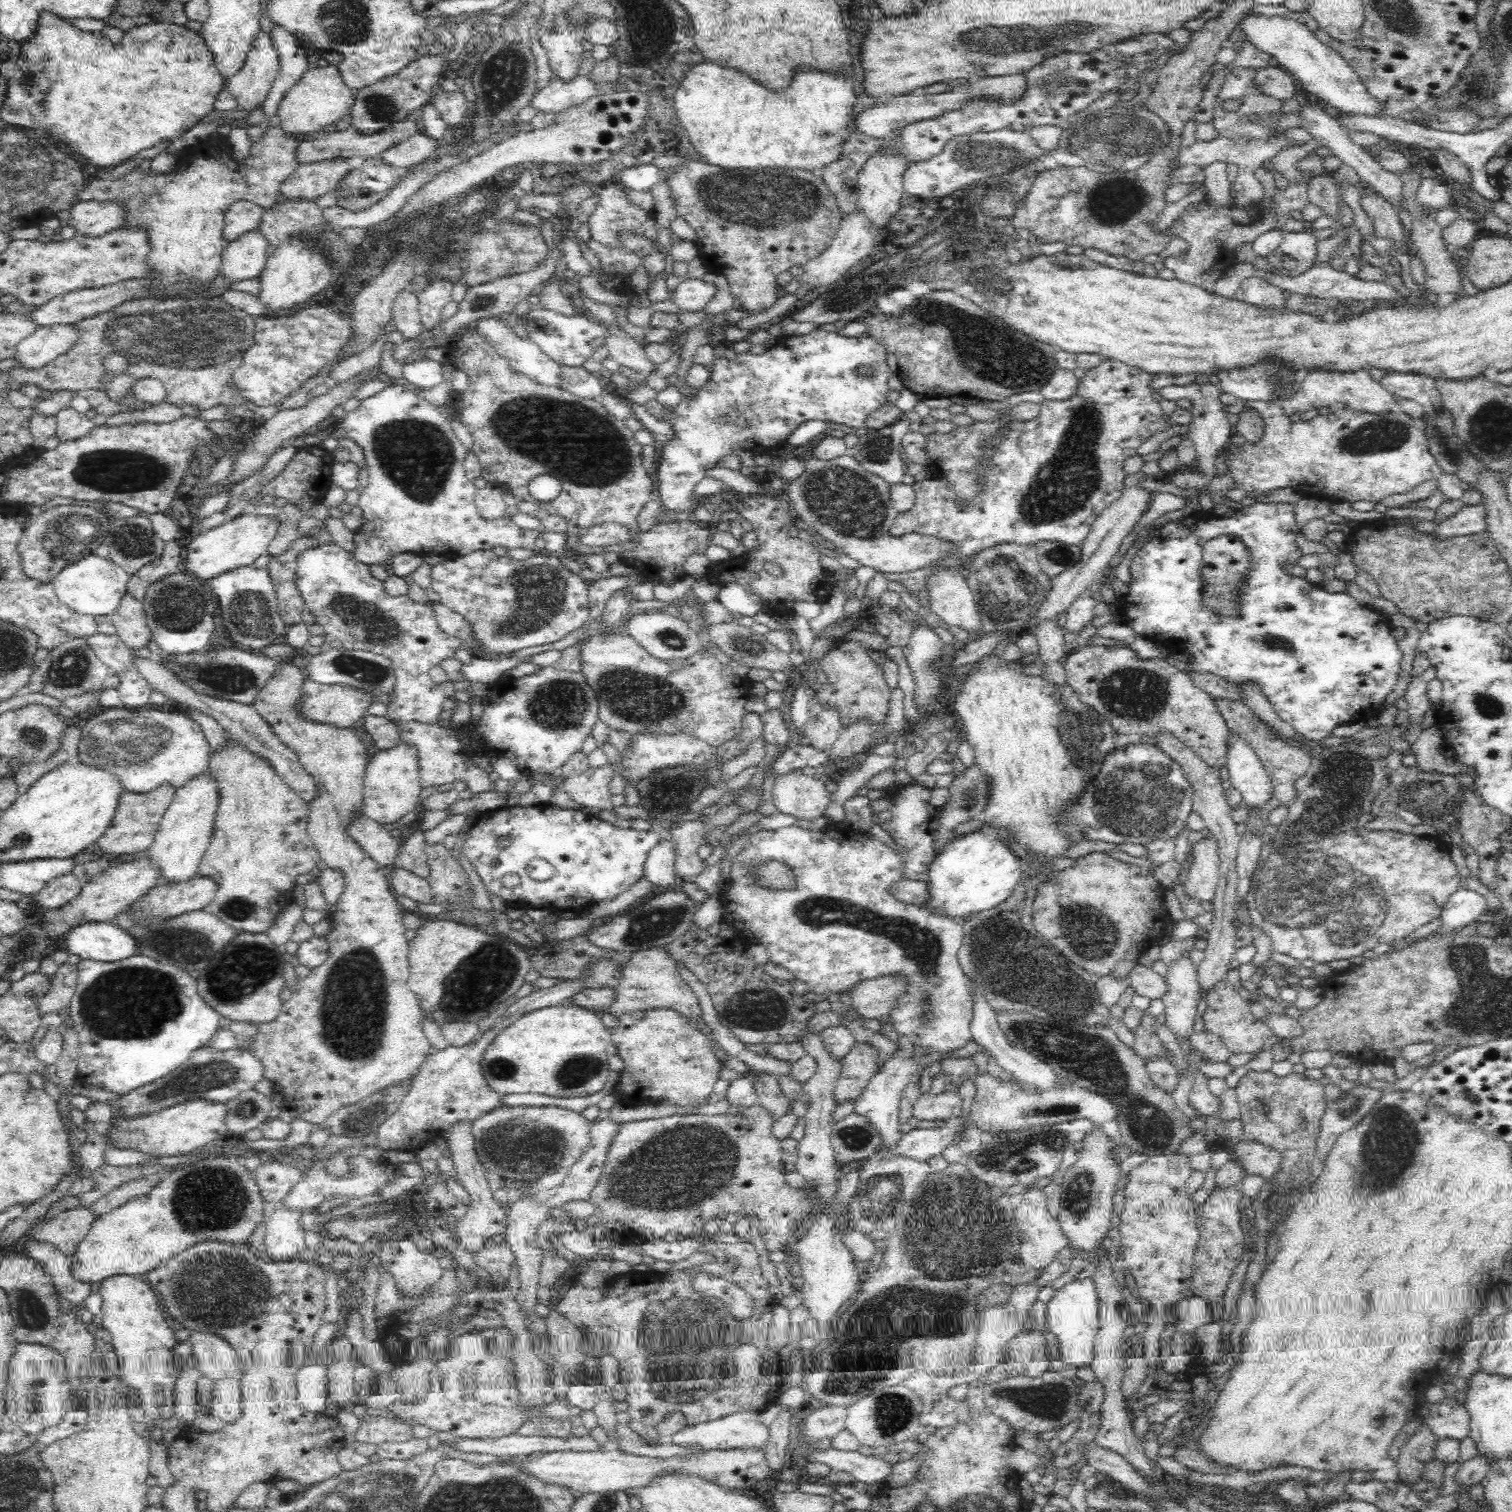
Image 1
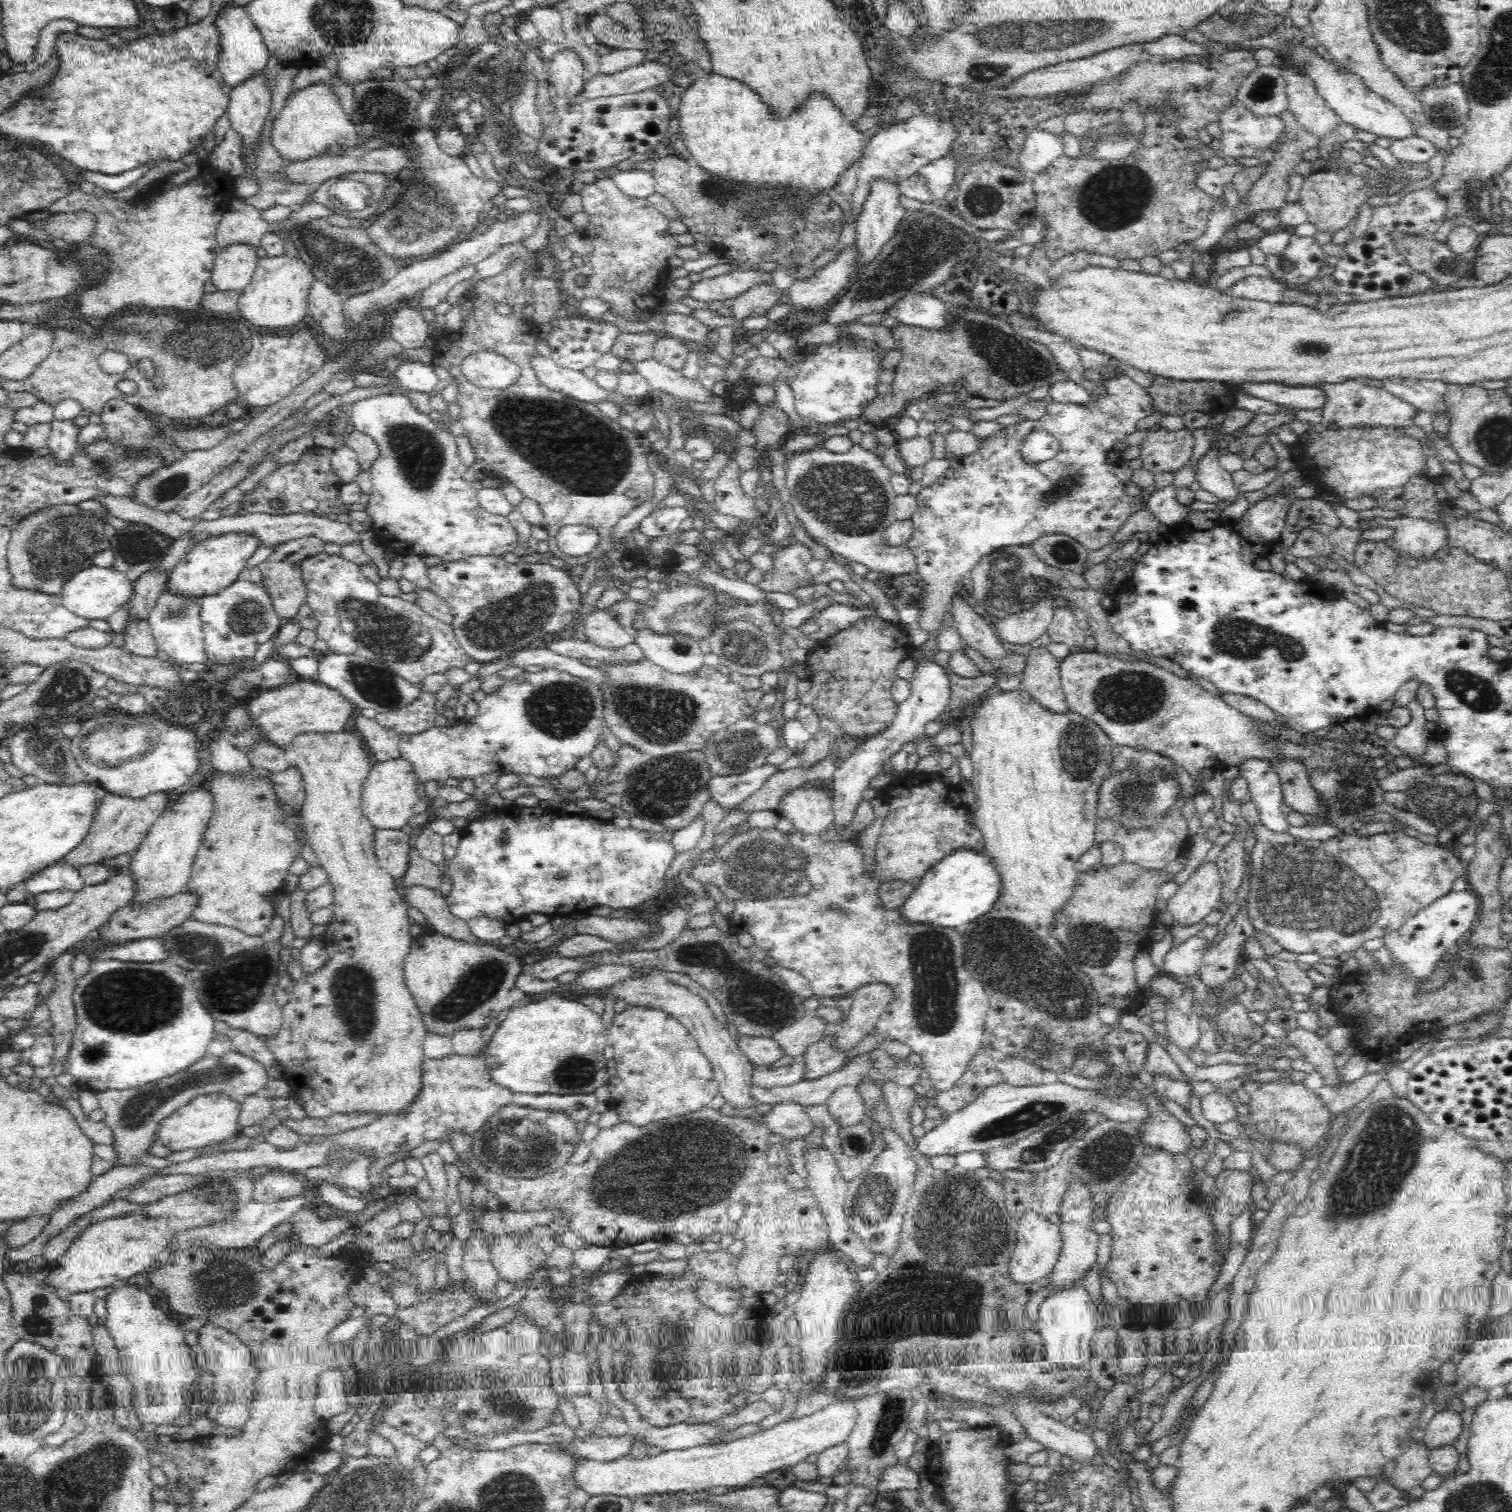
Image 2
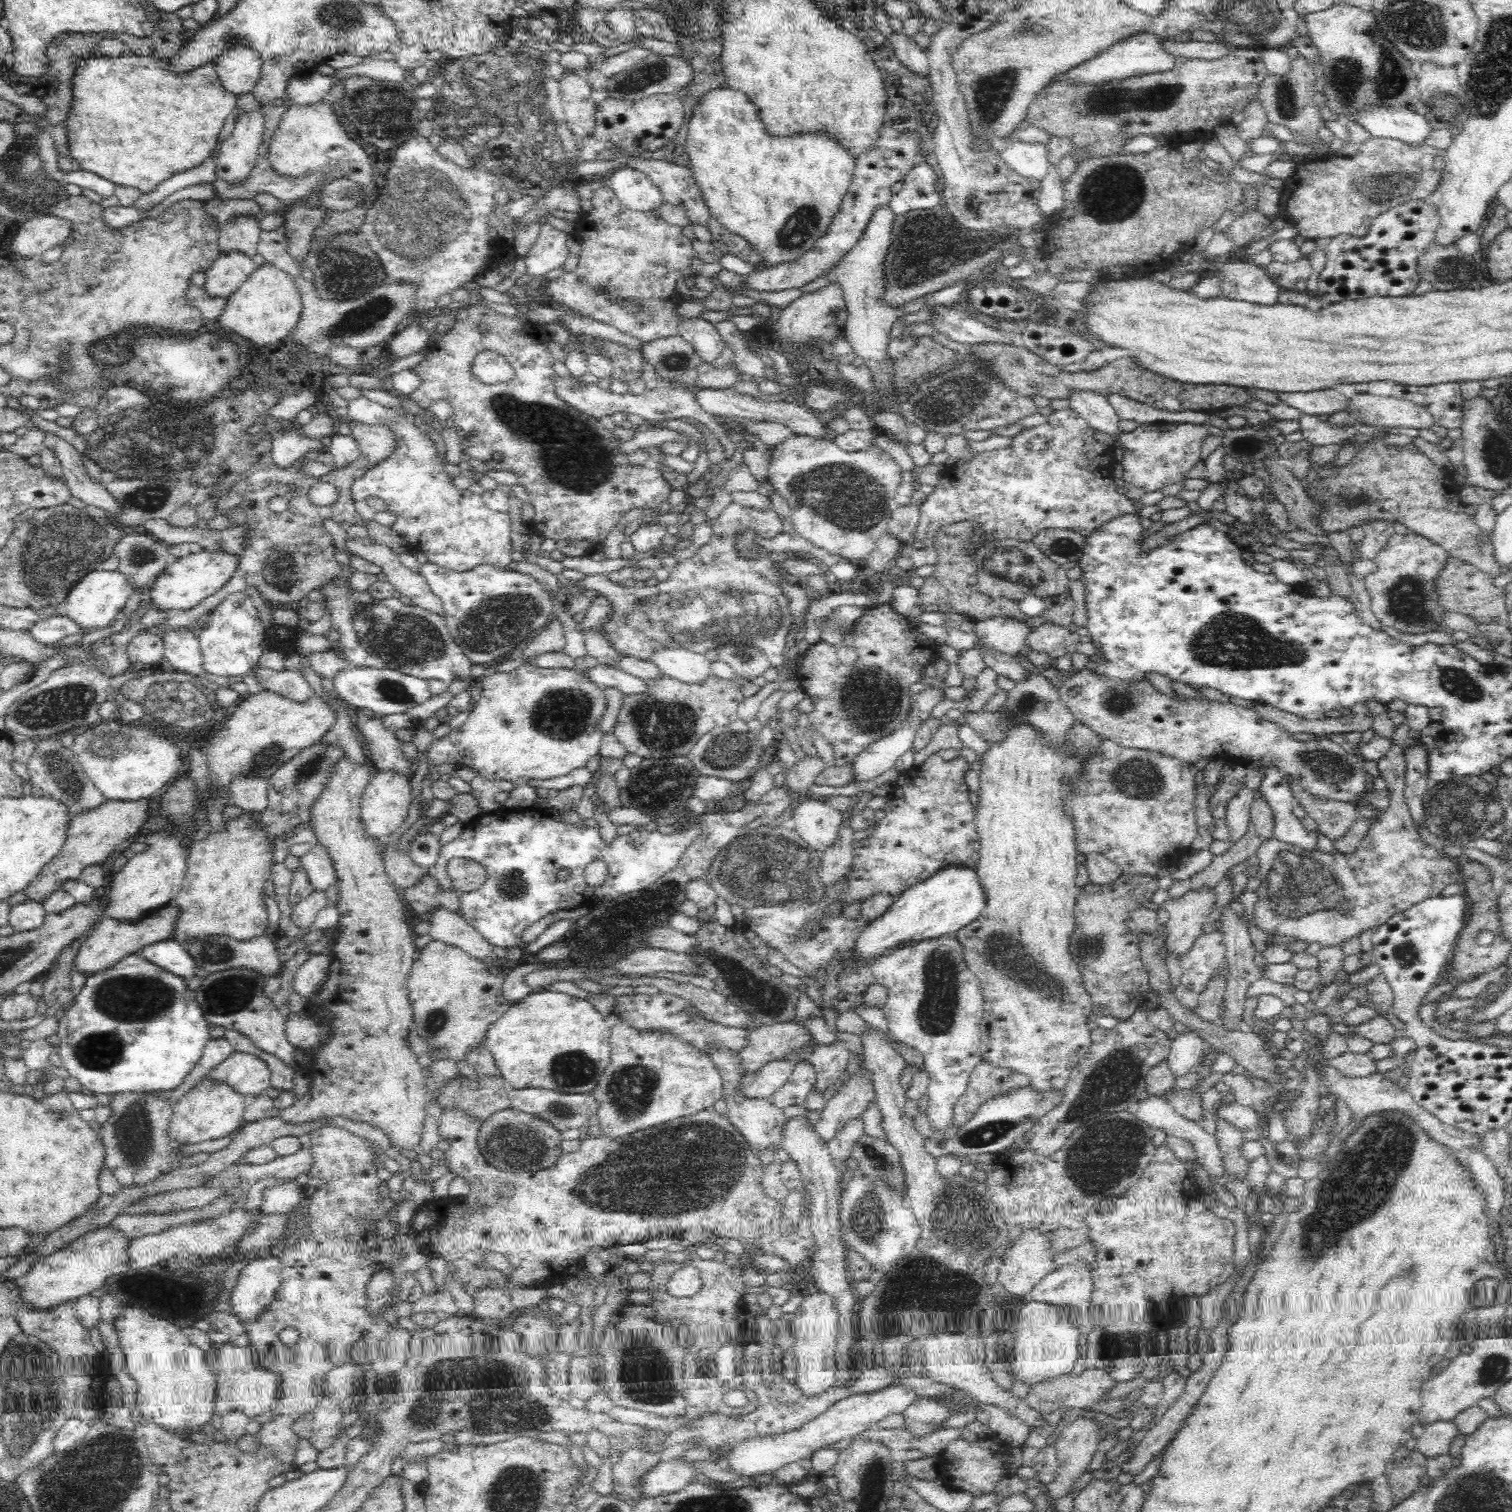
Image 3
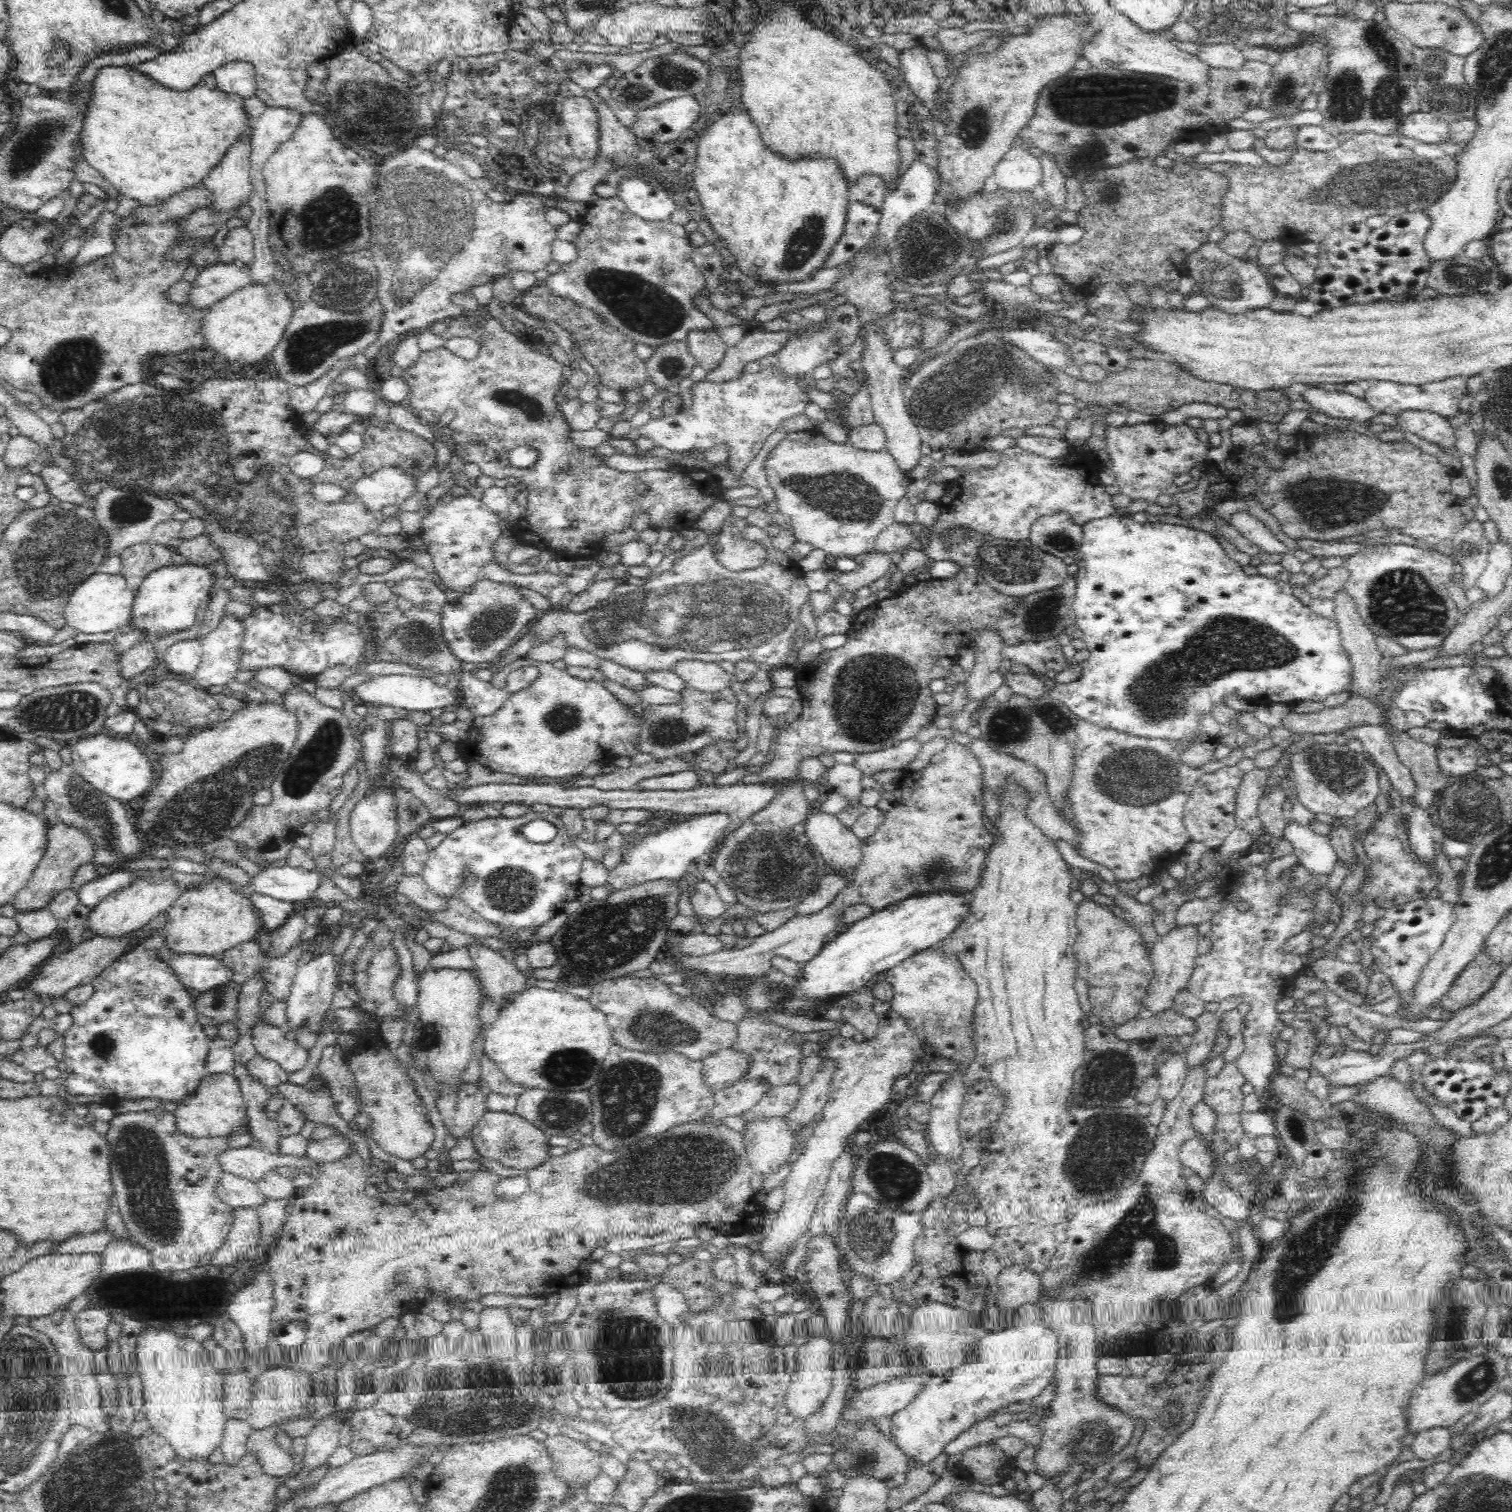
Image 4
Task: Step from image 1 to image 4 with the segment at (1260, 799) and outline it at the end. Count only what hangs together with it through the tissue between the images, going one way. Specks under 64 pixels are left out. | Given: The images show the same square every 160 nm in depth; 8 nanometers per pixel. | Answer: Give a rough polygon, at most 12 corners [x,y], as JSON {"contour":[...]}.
{"contour":[[1291,820],[1284,839],[1323,880],[1338,856],[1328,836]]}

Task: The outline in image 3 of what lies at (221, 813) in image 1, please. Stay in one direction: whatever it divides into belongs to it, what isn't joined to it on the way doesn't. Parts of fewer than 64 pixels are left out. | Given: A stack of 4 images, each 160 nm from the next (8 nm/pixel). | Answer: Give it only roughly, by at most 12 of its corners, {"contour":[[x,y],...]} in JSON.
{"contour":[[243,813],[192,841],[171,940],[269,932],[273,841]]}

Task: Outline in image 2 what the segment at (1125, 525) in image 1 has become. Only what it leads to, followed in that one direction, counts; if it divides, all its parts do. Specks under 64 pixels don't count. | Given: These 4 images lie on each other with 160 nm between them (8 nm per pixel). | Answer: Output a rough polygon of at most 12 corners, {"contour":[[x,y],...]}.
{"contour":[[1049,597],[990,621],[1006,644],[1031,643],[1053,617]]}

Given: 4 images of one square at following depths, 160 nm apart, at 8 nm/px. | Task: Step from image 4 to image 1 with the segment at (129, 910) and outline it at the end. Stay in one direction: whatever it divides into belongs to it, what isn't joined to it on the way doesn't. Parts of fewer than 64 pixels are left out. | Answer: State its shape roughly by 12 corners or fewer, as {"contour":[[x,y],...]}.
{"contour":[[204,773],[176,789],[146,859],[158,885],[196,876],[218,804]]}

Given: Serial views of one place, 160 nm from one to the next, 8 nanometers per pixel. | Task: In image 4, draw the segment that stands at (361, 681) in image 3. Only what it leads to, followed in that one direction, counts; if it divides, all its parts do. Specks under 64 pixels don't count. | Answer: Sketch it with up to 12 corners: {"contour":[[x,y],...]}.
{"contour":[[390,674],[355,686],[356,702],[409,711],[461,703],[429,678]]}

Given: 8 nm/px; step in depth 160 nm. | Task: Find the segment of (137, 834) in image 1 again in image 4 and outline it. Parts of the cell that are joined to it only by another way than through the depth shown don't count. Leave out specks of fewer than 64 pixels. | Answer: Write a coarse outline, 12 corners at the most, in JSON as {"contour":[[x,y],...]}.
{"contour":[[61,822],[49,827],[46,850],[10,900],[15,912],[48,907],[71,888],[94,845]]}

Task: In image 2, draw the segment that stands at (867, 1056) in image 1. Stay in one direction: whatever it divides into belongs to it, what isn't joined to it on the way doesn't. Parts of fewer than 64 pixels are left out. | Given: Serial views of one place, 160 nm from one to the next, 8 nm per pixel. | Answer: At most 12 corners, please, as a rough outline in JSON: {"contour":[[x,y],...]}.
{"contour":[[854,1085],[838,1087],[825,1105],[840,1129],[864,1122]]}

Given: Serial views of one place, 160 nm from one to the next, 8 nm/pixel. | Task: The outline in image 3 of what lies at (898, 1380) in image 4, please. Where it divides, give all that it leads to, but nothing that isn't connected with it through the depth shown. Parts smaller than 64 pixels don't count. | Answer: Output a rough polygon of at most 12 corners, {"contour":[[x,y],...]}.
{"contour":[[901,1383],[850,1395],[804,1428],[738,1444],[744,1482],[904,1413]]}

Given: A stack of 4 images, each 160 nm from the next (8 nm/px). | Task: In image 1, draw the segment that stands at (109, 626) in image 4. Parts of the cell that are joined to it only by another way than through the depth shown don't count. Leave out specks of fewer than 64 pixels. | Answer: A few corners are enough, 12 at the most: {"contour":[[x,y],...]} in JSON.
{"contour":[[92,554],[52,580],[72,612],[109,617],[130,575]]}

